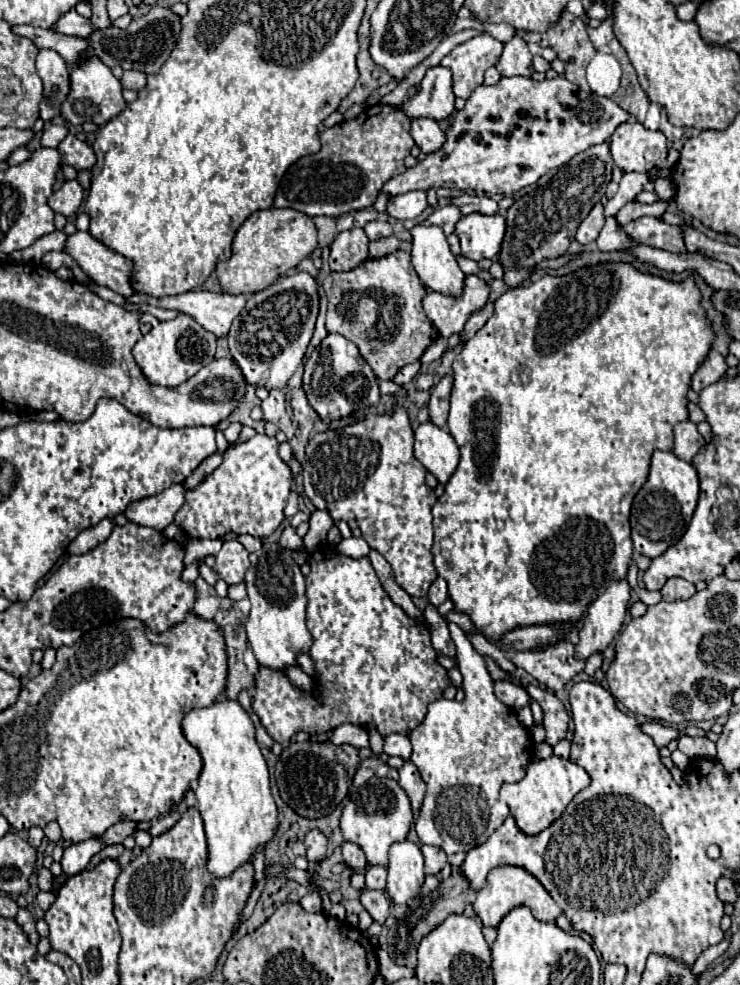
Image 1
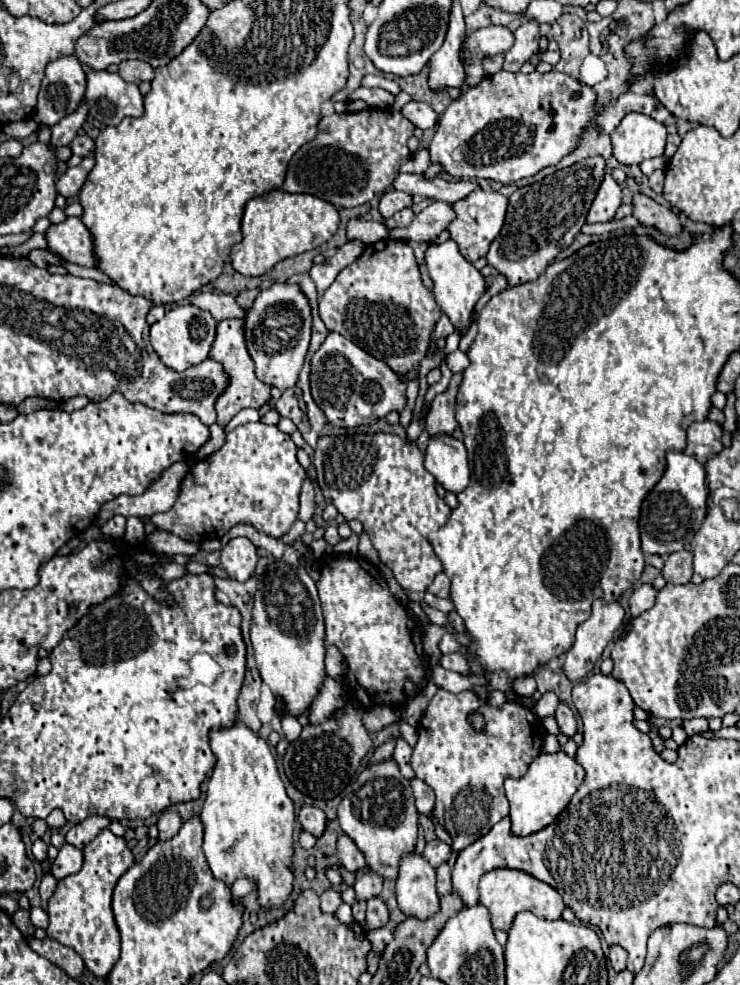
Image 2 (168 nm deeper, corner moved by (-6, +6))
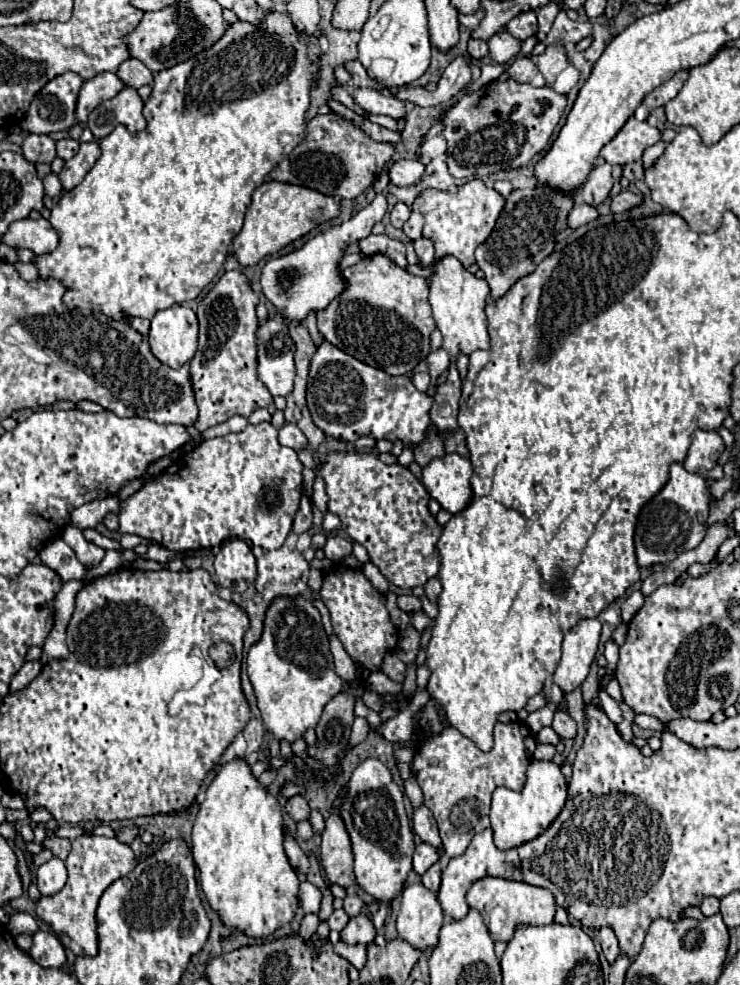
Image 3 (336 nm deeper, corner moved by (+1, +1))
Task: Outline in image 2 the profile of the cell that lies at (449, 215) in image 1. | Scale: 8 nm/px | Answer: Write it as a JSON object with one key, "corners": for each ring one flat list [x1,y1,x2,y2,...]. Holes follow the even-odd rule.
{"corners":[[433,202,427,208,421,210,421,214,415,216,415,222,411,222,405,228,391,228,389,238,393,240,415,240,415,242,429,242,433,236,437,236,441,230,449,226,453,220,453,208,447,202]]}

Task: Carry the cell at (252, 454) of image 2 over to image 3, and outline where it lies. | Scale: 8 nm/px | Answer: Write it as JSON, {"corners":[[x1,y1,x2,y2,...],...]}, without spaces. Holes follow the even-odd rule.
{"corners":[[272,423,248,425,240,433,202,441,176,465,170,465,158,481,144,485,120,505,120,533,132,533,166,549,190,551,218,547,226,539,244,539,262,549,278,549,286,541,302,495,302,463,296,451,278,443]]}

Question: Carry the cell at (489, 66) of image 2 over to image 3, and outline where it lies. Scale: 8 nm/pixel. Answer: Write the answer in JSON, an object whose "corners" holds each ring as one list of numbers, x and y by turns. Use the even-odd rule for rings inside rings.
{"corners":[[470,39,470,43,468,43,468,53,470,53,470,57,474,57,474,59,486,57,486,55,488,55,488,45,486,45,486,41]]}

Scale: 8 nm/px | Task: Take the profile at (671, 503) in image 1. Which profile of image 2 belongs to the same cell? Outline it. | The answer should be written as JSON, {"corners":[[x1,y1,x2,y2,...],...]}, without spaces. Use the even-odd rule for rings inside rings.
{"corners":[[685,452,667,454,667,470,657,486,647,494,641,508,641,548,645,554,669,556,689,546,707,514,705,468]]}

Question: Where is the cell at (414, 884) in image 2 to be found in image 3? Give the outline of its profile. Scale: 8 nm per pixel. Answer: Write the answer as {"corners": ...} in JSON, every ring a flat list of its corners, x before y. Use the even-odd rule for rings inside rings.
{"corners":[[422,883,404,887,400,895,398,913,398,935,410,945,428,951,438,943,438,931,442,927,442,907,432,891]]}

